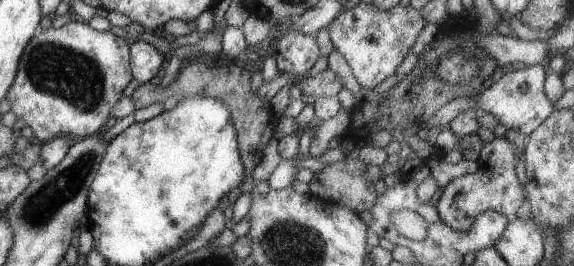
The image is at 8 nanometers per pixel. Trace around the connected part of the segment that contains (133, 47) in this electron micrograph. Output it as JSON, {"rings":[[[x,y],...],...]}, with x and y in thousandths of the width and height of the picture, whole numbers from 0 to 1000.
{"rings":[[[233,150],[226,165],[226,256],[230,286],[247,316],[267,297],[280,244],[284,244],[286,207],[251,150]]]}

